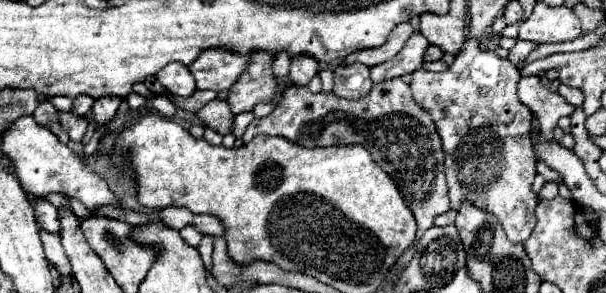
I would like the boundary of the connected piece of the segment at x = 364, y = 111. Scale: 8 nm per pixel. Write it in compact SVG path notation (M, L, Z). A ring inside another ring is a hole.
M391 78L385 82L379 82L371 88L371 92L359 100L345 100L335 96L333 92L319 92L311 94L307 86L295 86L291 84L283 100L277 104L277 108L263 118L255 118L245 134L243 142L249 142L257 134L269 134L269 136L283 136L295 144L313 148L313 146L331 146L331 144L361 144L365 146L373 160L395 180L397 188L401 190L405 202L415 214L417 220L417 238L423 236L427 228L433 226L433 218L437 214L443 214L449 210L449 198L447 198L447 182L445 182L445 152L441 144L441 136L437 134L437 126L431 120L429 112L425 112L411 96L409 84L405 84L401 78Z

